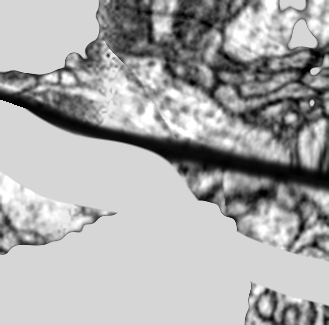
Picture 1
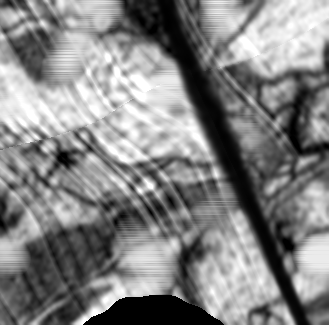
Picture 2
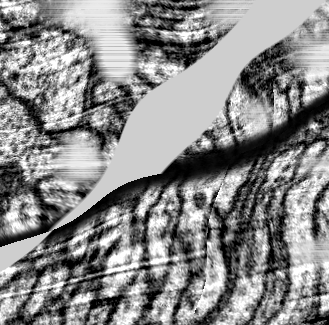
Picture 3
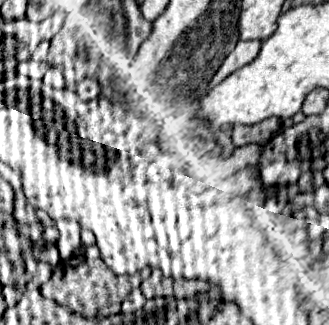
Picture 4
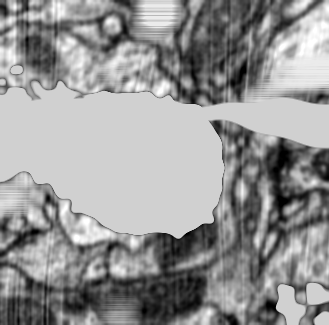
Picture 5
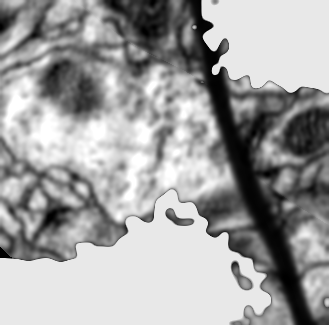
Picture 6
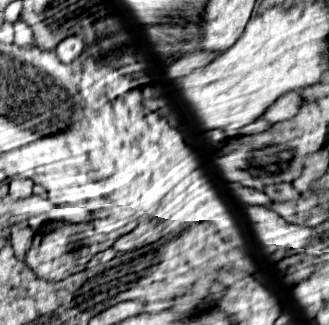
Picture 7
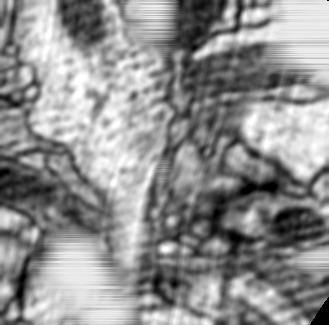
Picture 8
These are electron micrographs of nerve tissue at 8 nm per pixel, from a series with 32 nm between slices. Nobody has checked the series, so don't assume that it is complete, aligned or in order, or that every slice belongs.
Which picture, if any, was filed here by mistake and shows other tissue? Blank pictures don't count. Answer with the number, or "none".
3

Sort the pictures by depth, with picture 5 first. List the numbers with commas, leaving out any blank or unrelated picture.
5, 6, 2, 8, 4, 1, 7

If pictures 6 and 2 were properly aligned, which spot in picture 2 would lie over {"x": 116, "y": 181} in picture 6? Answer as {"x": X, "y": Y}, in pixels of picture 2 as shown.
{"x": 111, "y": 128}

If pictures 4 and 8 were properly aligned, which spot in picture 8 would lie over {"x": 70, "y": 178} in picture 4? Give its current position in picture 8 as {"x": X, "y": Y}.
{"x": 56, "y": 38}

